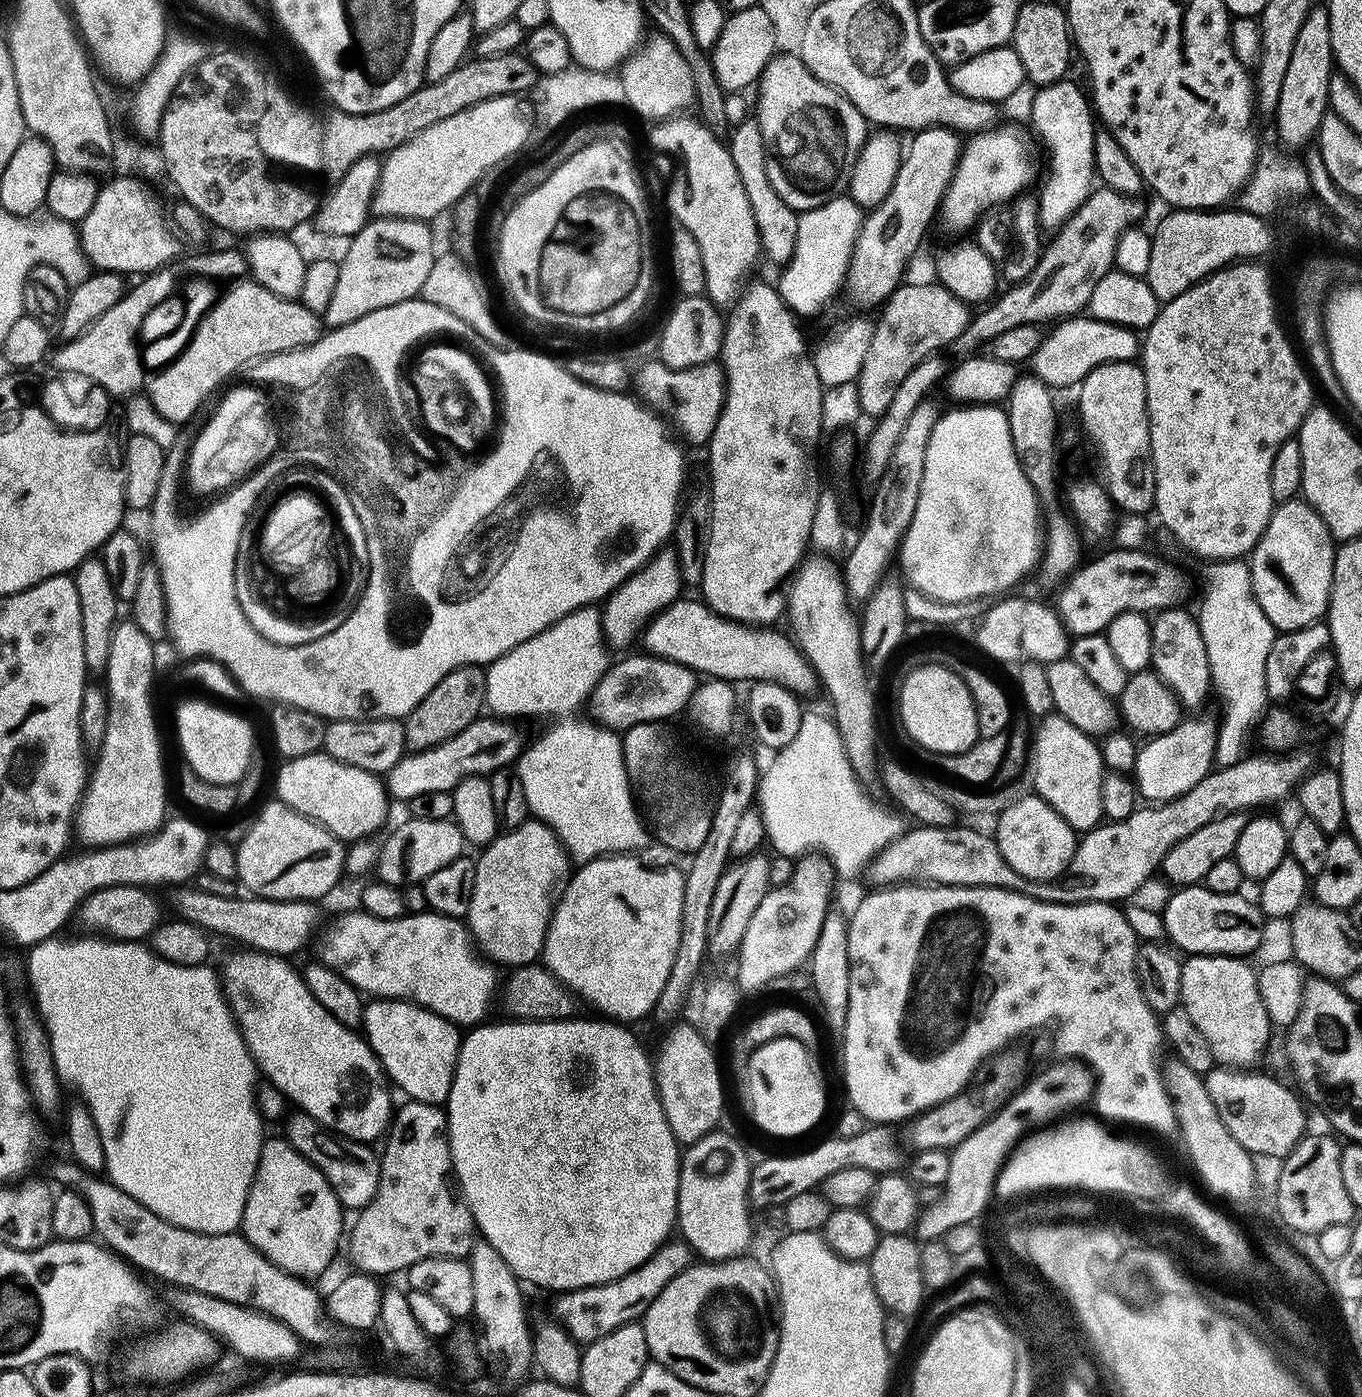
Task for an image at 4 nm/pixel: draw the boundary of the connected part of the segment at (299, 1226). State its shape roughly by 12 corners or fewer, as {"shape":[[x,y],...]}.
{"shape":[[265,1139],[242,1233],[301,1278],[331,1266],[346,1212],[287,1139]]}

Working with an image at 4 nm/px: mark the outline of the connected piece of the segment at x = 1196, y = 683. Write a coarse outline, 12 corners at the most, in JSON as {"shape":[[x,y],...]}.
{"shape":[[1193,613],[1153,619],[1151,671],[1181,709],[1213,691],[1206,645]]}

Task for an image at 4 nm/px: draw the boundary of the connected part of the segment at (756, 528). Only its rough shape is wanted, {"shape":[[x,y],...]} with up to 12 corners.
{"shape":[[731,305],[699,591],[772,626],[805,559],[823,416],[797,317]]}

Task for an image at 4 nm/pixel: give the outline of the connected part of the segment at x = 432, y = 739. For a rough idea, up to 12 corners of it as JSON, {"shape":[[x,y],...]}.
{"shape":[[456,668],[403,717],[407,751],[454,738],[481,715],[486,672]]}

